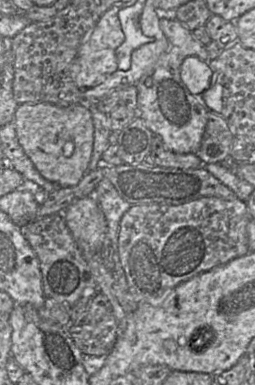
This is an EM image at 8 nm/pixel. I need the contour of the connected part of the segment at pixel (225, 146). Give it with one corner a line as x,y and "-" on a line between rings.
208,109
207,123
196,155
203,164
231,161
234,134
226,120

